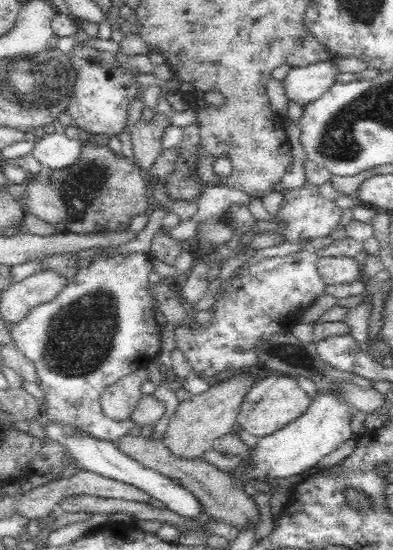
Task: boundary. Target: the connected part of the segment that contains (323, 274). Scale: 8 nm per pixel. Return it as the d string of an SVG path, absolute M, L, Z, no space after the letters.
M320 257L318 273L325 285L346 285L357 280L362 271L359 258L354 257Z

